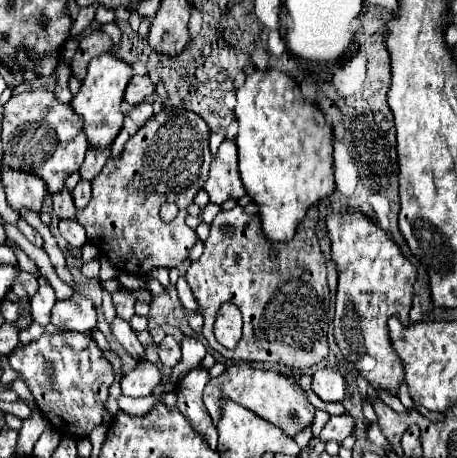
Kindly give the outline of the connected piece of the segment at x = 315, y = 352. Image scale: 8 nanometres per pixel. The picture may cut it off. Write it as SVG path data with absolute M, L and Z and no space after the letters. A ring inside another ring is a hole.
M238 205L214 217L204 253L198 261L190 263L184 277L198 303L198 313L204 317L204 337L222 357L234 361L284 363L292 371L306 371L328 357L328 337L320 321L328 311L330 291L324 257L314 235L316 223L318 211L312 207L300 223L294 241L270 243L262 235L258 215L246 215ZM222 225L230 225L234 235L224 237L220 231ZM290 251L294 255L290 255ZM236 257L240 259L238 263ZM224 301L238 305L244 317L242 339L232 351L222 347L214 337L216 311Z

